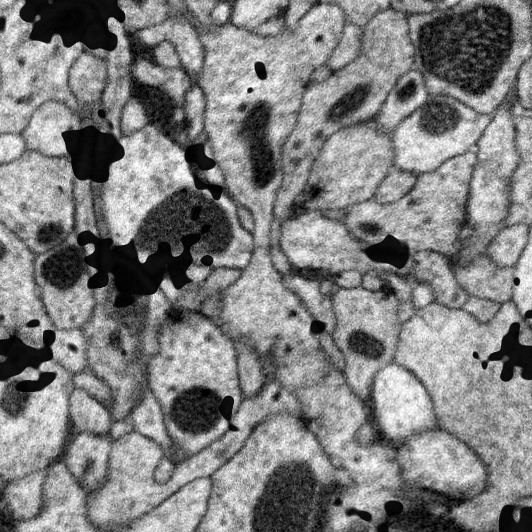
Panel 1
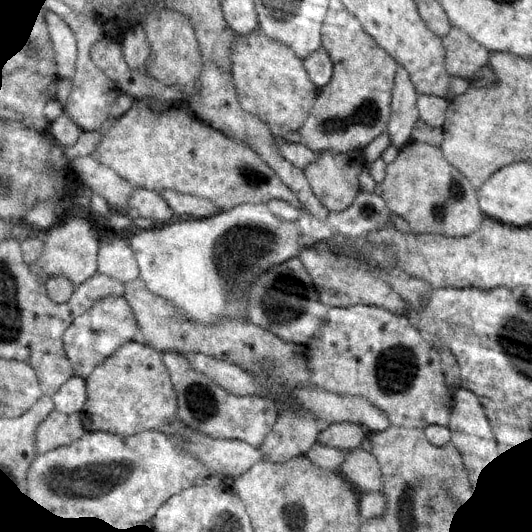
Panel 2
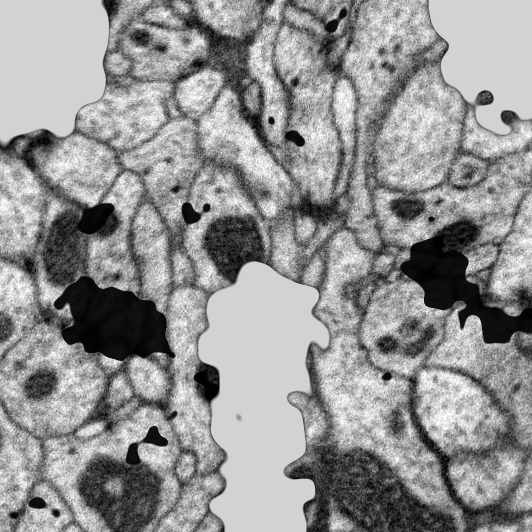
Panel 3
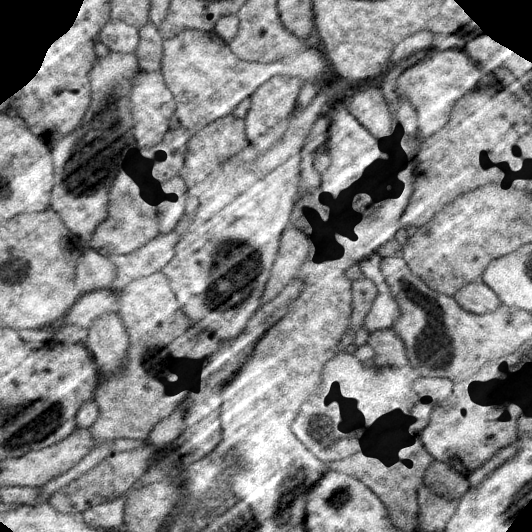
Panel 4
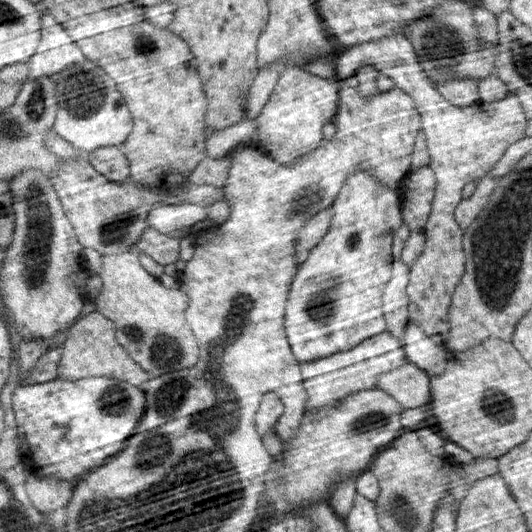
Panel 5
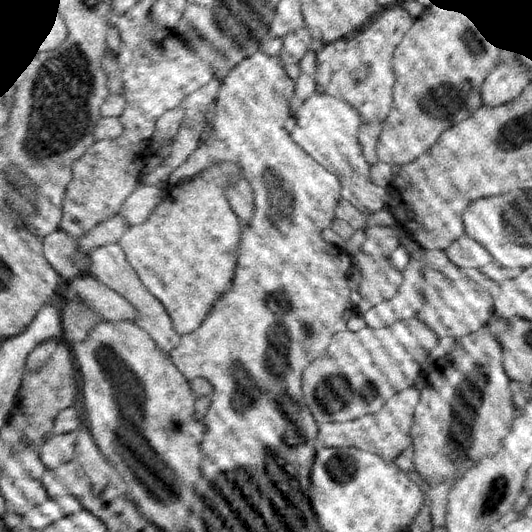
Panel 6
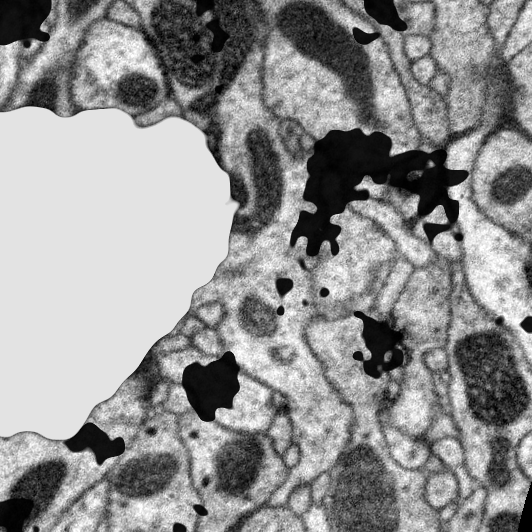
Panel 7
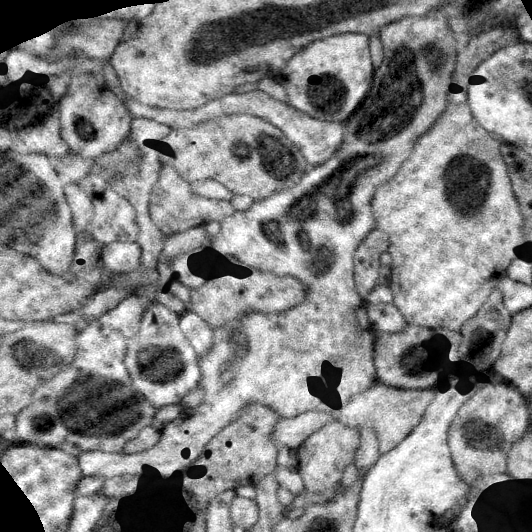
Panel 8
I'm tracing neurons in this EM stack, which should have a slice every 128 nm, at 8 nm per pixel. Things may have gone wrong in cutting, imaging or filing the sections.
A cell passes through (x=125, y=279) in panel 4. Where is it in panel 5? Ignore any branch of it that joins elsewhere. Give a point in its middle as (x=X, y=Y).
(x=394, y=297)

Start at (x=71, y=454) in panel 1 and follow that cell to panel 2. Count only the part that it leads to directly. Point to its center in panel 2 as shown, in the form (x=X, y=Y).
(x=361, y=468)

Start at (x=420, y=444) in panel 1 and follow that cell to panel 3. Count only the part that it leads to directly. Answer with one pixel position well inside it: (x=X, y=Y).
(x=477, y=483)

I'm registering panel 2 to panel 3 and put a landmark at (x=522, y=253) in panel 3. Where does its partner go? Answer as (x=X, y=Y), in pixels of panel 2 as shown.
(x=421, y=54)

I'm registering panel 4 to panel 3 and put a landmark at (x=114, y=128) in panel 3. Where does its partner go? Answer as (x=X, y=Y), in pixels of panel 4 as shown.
(x=191, y=89)

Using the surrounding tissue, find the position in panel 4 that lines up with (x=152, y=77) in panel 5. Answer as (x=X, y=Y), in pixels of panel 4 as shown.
(x=510, y=216)

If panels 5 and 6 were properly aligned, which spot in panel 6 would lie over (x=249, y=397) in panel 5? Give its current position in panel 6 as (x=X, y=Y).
(x=226, y=395)

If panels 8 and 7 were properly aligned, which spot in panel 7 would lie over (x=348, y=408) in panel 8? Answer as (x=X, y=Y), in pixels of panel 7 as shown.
(x=395, y=270)

